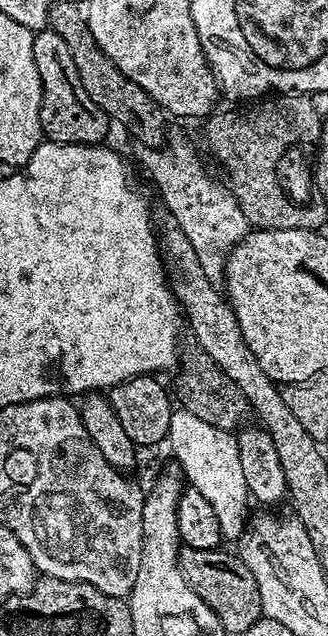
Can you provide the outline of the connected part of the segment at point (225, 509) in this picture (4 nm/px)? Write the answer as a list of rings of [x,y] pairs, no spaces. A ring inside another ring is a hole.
[[[178,408],[171,411],[166,442],[187,483],[212,505],[220,522],[223,539],[228,542],[239,541],[248,526],[250,497],[240,461],[237,437],[231,431],[216,428],[192,412]]]

